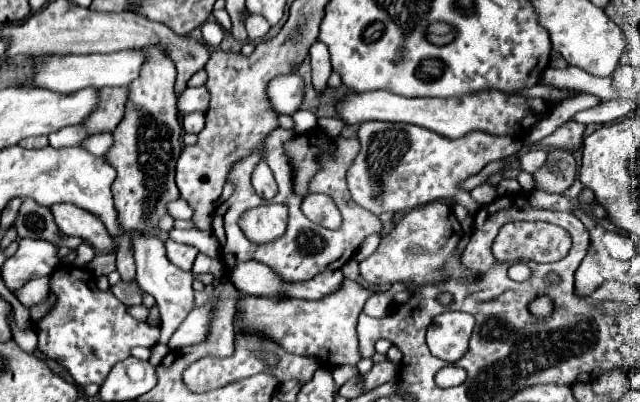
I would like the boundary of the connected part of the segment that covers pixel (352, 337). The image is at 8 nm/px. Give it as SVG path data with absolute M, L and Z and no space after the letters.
M345 279L341 289L333 295L327 295L319 301L307 299L287 299L285 303L277 303L265 297L243 299L239 305L239 315L235 321L235 331L259 331L279 345L285 351L295 355L313 355L323 361L323 367L339 367L339 365L357 365L359 363L359 347L357 347L357 317L363 309L365 301L373 295L373 291L361 287L355 281Z

